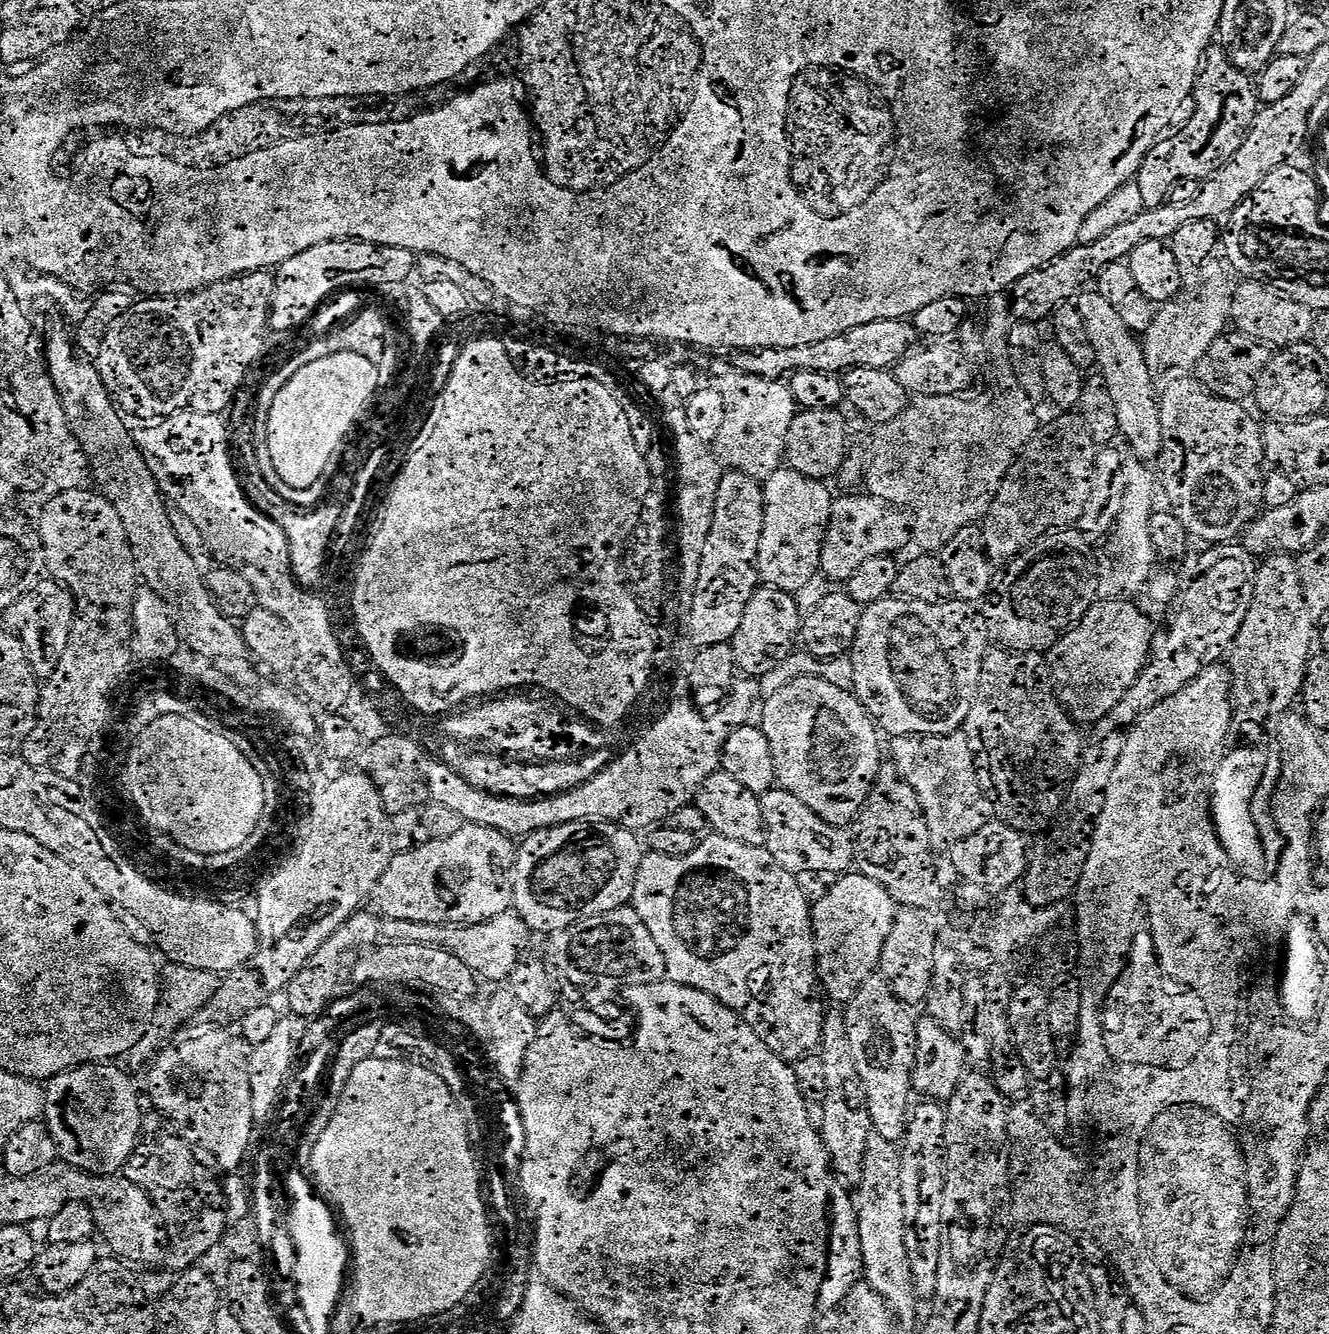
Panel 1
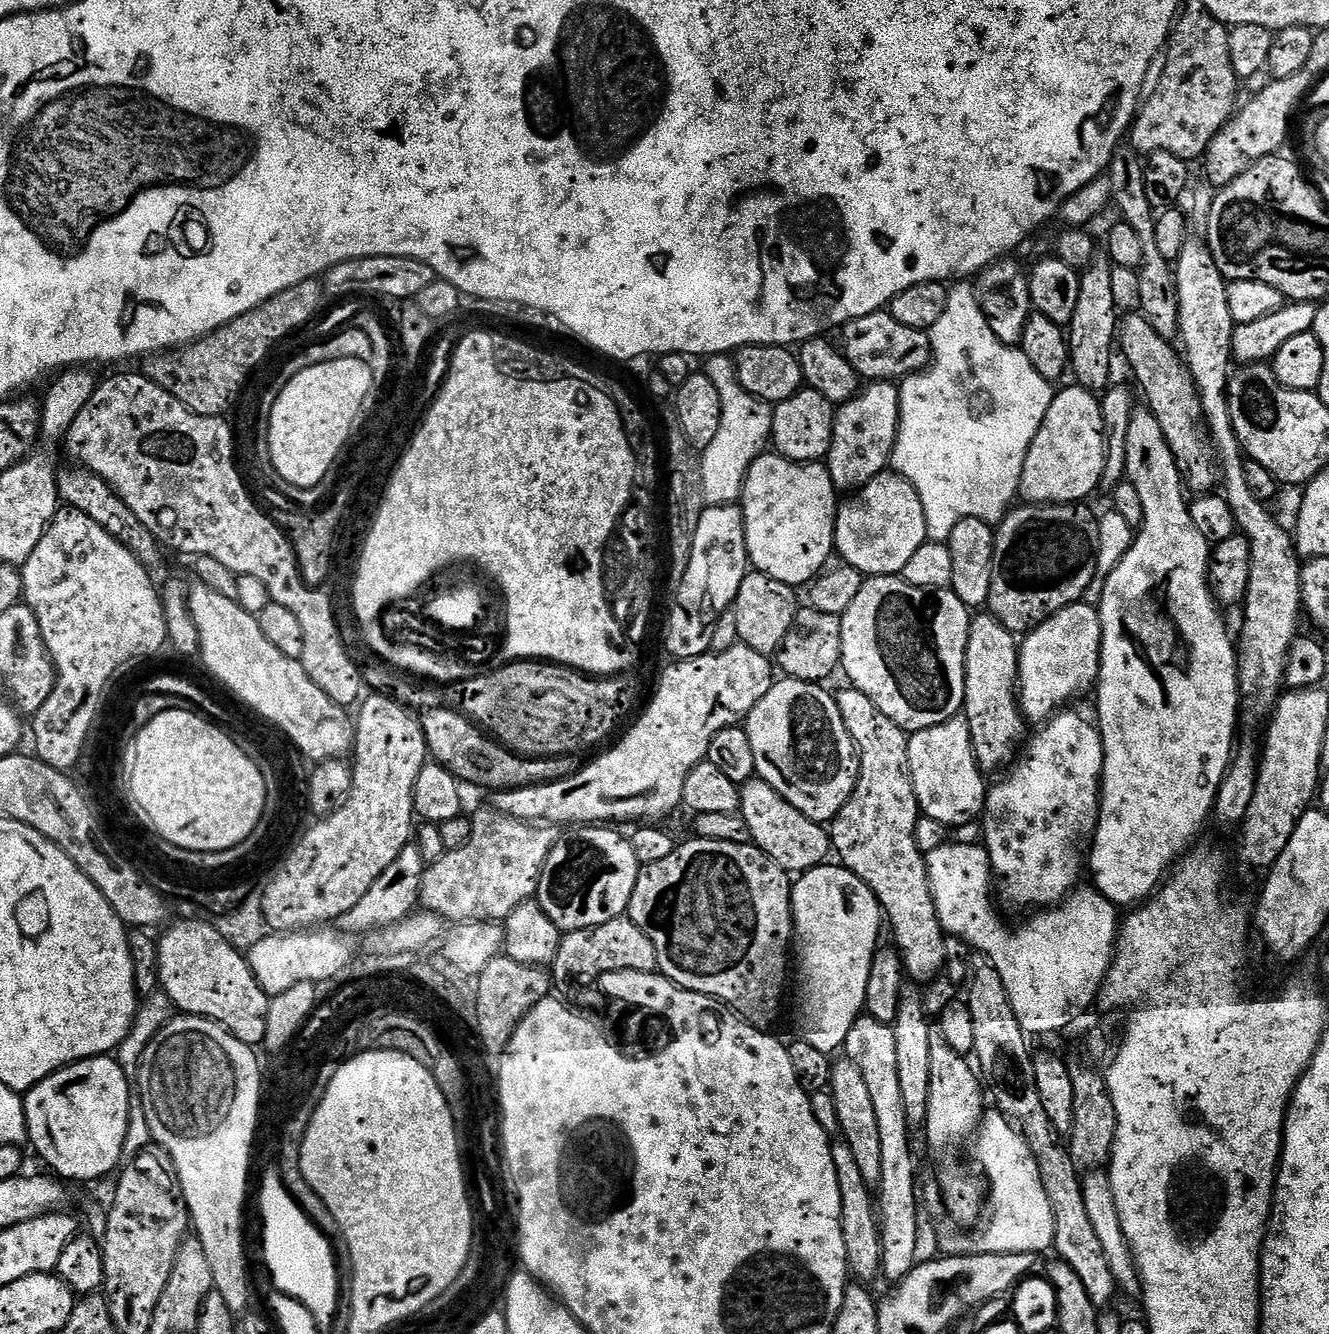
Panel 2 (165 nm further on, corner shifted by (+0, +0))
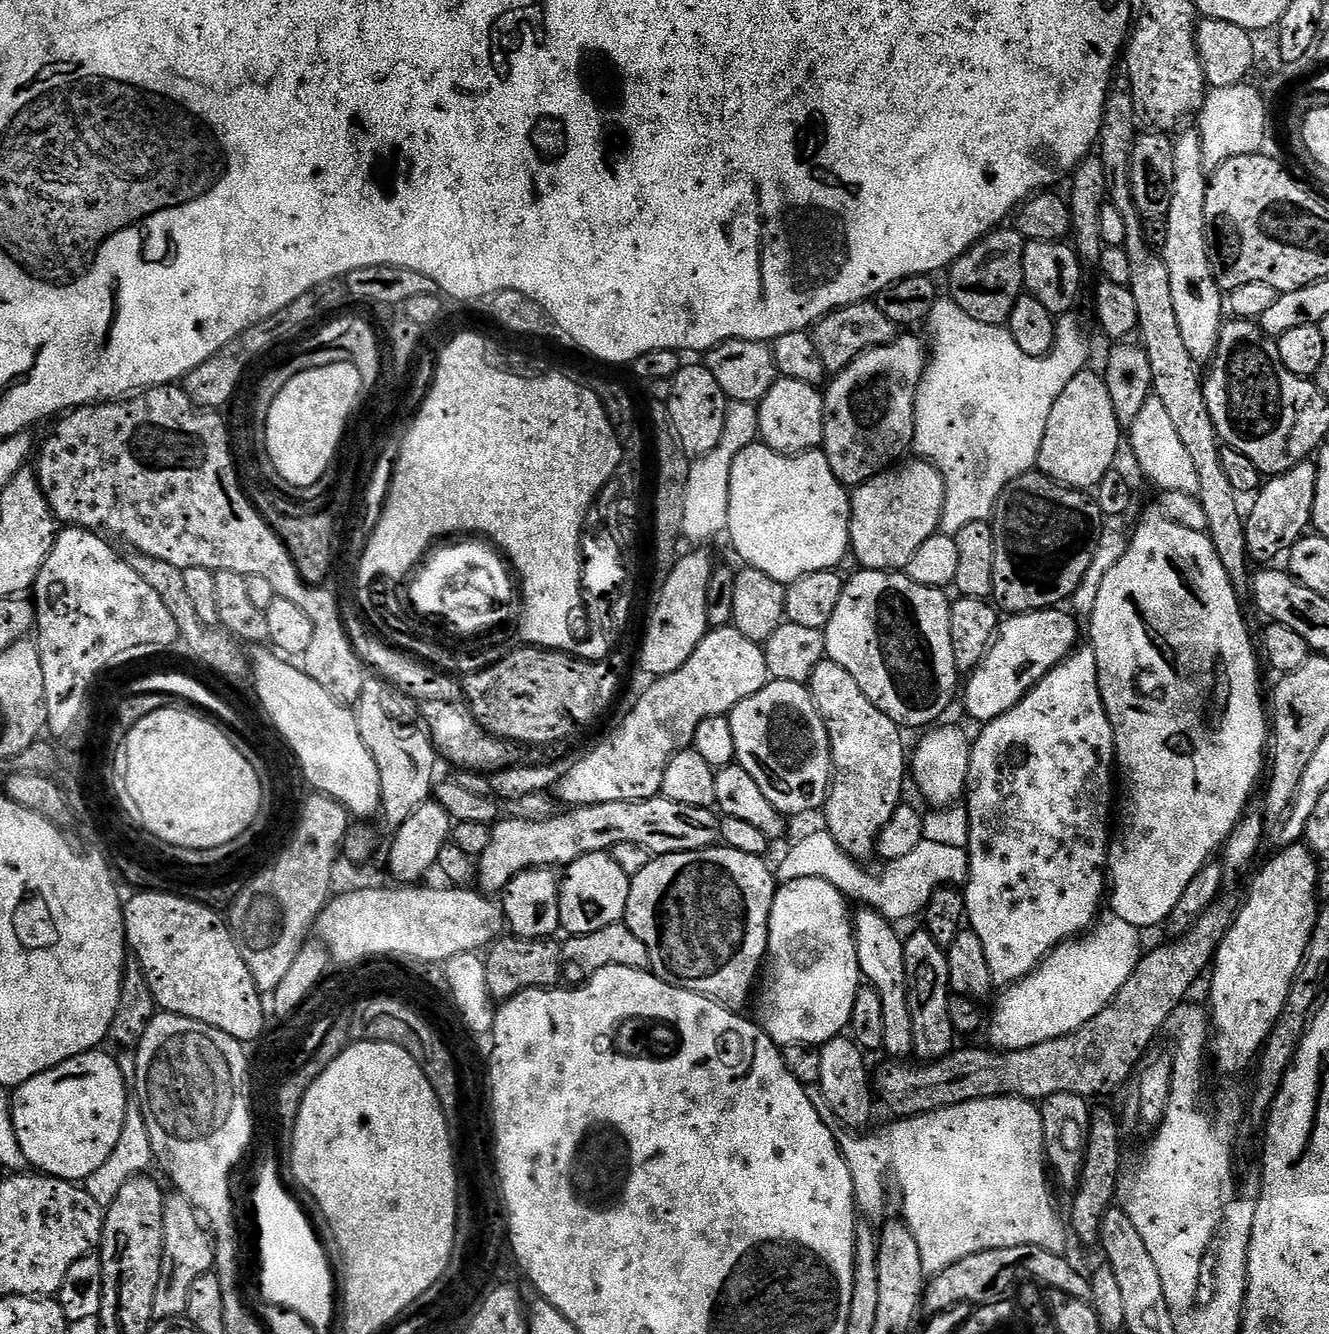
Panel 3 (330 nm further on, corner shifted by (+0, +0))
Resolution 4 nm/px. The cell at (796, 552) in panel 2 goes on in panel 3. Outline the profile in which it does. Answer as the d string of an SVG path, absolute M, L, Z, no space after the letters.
M763 442L751 444L730 470L730 506L726 536L732 539L732 548L750 568L770 574L780 584L792 584L798 578L815 572L839 569L850 552L848 527L852 524L850 492L841 484L823 451L803 452L801 456L784 456Z

